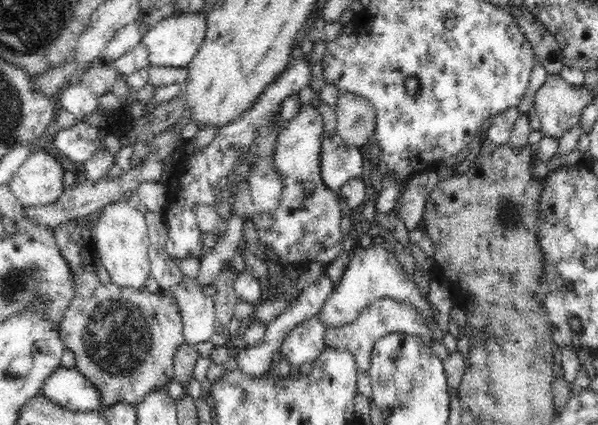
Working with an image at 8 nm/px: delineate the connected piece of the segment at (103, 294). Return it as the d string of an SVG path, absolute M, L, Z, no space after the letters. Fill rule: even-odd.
M86 217L69 219L67 223L59 225L54 232L61 255L70 267L74 283L74 296L60 321L60 327L58 329L59 337L61 338L64 347L69 348L69 350L75 354L77 361L76 369L101 393L101 402L104 409L116 405L121 401L136 407L143 401L143 398L149 396L149 393L155 392L158 388L166 387L168 383L174 379L174 358L181 345L186 343L185 336L183 335L183 322L181 322L181 314L179 314L179 306L177 306L177 299L169 290L161 290L159 293L155 294L149 292L146 287L145 289L141 289L141 291L135 291L132 287L115 285L110 280L110 275L106 271L100 258L97 256L92 240L92 230L85 225L85 220Z

